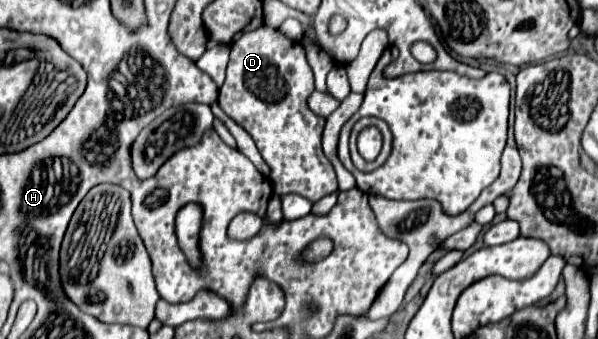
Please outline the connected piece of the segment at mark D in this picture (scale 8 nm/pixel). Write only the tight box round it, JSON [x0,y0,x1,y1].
[218,25,338,201]

